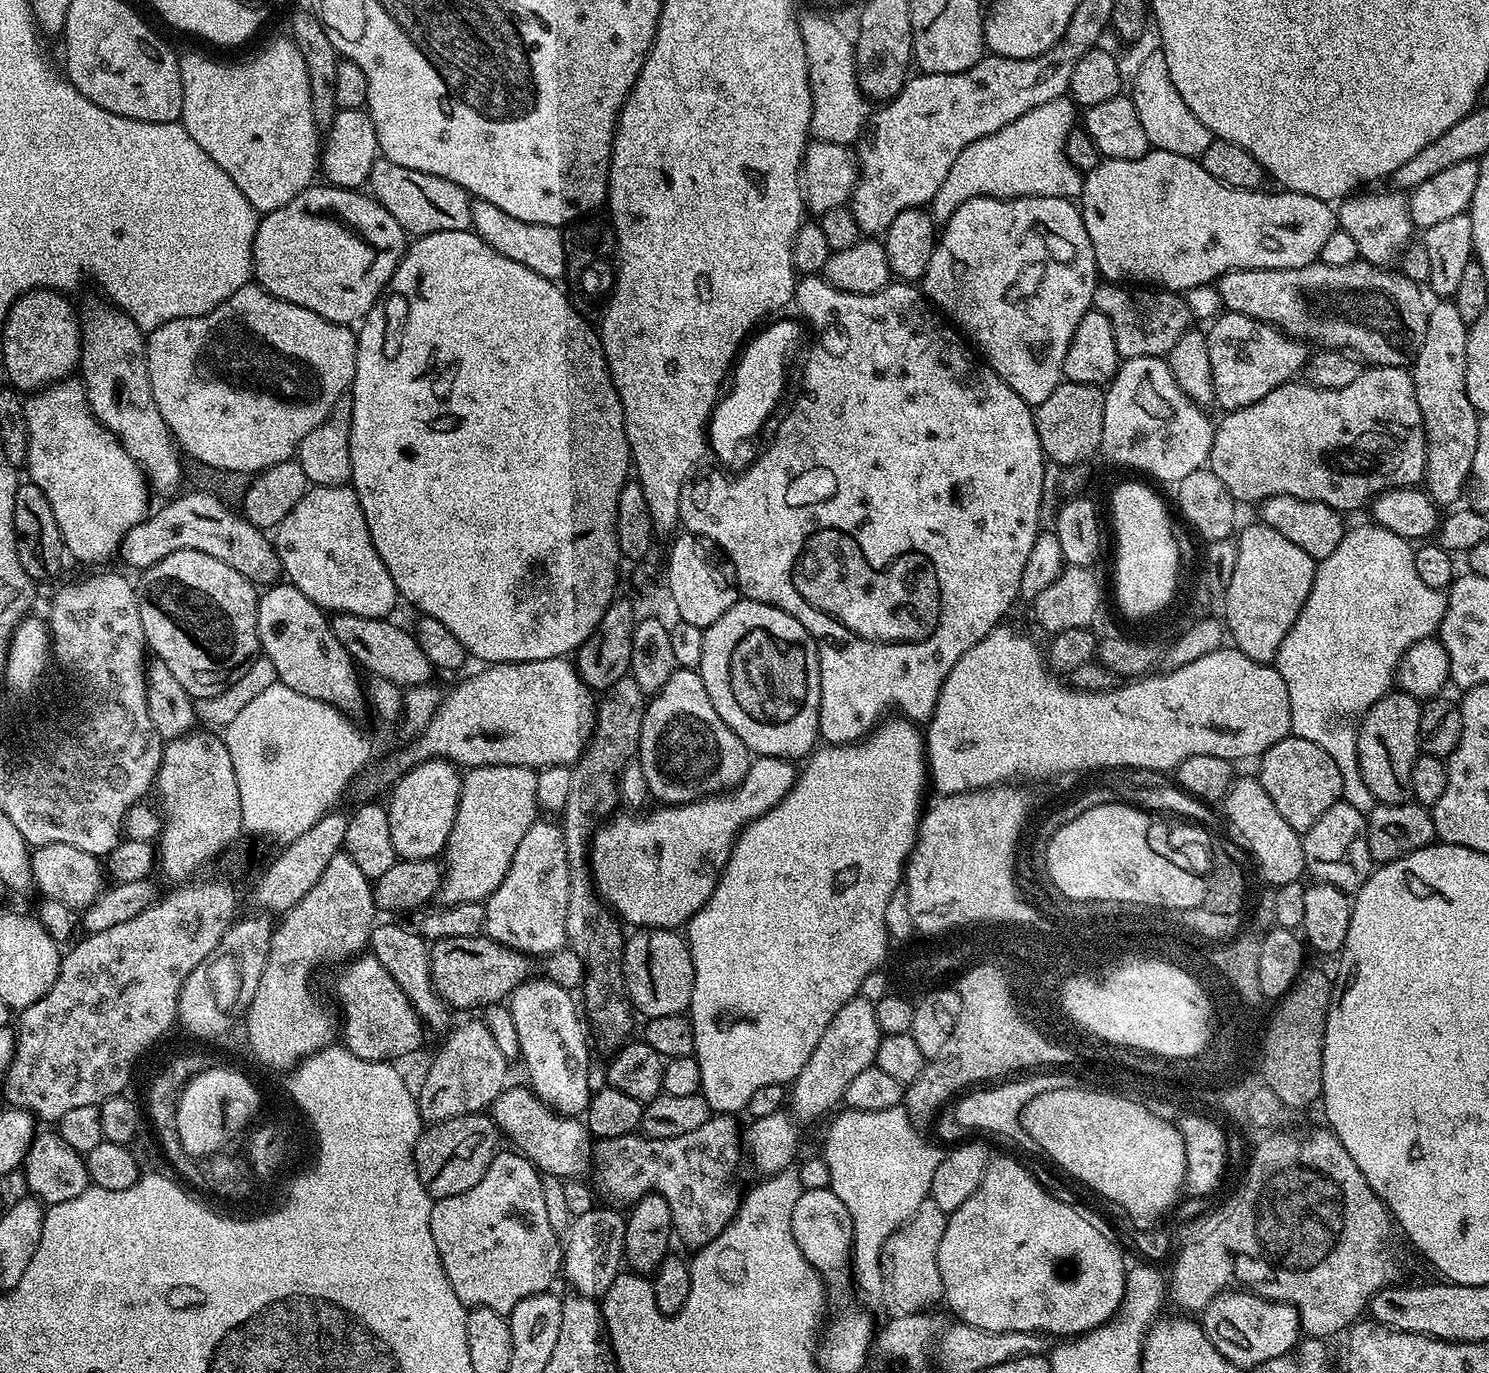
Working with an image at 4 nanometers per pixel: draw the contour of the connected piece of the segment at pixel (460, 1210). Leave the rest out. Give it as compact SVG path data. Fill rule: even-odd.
M500 1150L486 1174L482 1174L478 1186L470 1186L470 1190L462 1194L433 1203L430 1234L434 1234L434 1246L438 1246L438 1258L442 1258L446 1278L450 1278L450 1286L454 1286L454 1294L458 1294L465 1308L489 1308L507 1314L522 1302L522 1298L549 1291L556 1276L558 1280L562 1272L562 1244L559 1239L556 1241L556 1228L548 1213L543 1182L541 1173L524 1155L515 1150Z

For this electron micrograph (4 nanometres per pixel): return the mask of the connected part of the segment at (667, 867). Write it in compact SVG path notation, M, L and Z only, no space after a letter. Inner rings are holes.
M757 756L749 763L742 782L729 791L721 792L719 796L708 796L689 804L656 806L653 812L628 814L632 816L613 815L605 819L593 832L590 845L590 875L600 899L625 925L633 924L631 927L636 930L676 930L687 925L689 918L702 910L708 896L714 894L714 886L730 858L736 837L751 820L756 820L782 802L782 798L794 786L797 775L797 765L791 760Z

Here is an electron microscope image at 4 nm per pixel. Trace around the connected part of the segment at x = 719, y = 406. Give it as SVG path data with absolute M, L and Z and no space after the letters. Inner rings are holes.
M778 320L766 327L760 334L755 333L743 347L737 362L735 363L728 394L725 393L717 401L716 407L712 411L709 425L706 429L706 438L709 449L716 454L717 458L724 464L736 468L732 470L743 470L748 467L749 459L743 457L747 454L750 441L762 428L764 422L775 408L784 388L786 380L786 364L792 348L792 344L800 336L801 325L792 320Z

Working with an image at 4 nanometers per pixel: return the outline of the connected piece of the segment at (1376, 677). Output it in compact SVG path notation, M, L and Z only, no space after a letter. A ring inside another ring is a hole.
M1367 523L1357 528L1349 527L1342 542L1338 542L1338 550L1317 563L1310 598L1306 598L1298 618L1282 638L1274 661L1276 673L1286 682L1291 735L1322 746L1322 750L1334 758L1338 774L1342 774L1343 803L1365 814L1371 812L1378 801L1370 794L1360 773L1357 725L1353 721L1393 687L1396 667L1406 650L1419 640L1437 635L1448 605L1448 597L1441 589L1426 586L1426 582L1418 578L1418 570L1414 570L1413 545L1398 538L1398 534L1390 534L1381 524Z

